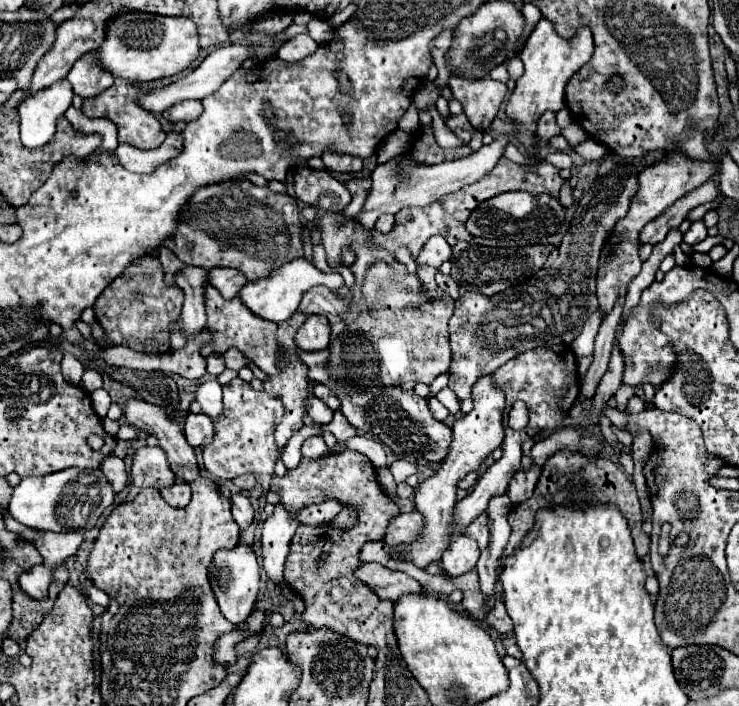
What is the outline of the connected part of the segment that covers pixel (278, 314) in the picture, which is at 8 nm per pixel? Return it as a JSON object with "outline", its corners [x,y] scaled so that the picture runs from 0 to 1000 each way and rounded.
{"outline":[[[396,367],[394,373],[388,373],[380,381],[369,384],[364,392],[332,404],[332,409],[326,409],[323,418],[326,418],[329,432],[342,446],[348,446],[353,452],[361,452],[361,455],[369,455],[369,458],[380,458],[380,455],[388,455],[402,441],[405,426],[407,426],[407,418],[415,409],[426,407],[426,404],[440,404],[448,412],[456,412],[456,409],[464,407],[464,392],[459,387],[448,387],[448,390],[445,387],[437,387],[424,373],[418,373],[415,367]]]}

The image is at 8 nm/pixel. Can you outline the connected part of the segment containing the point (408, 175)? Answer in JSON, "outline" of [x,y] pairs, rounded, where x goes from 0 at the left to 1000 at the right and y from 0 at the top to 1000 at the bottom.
{"outline":[[[678,191],[664,205],[654,205],[648,214],[637,217],[635,222],[594,231],[594,234],[567,234],[567,231],[559,231],[553,225],[553,220],[540,220],[521,234],[510,234],[502,245],[505,268],[502,268],[488,302],[480,307],[480,313],[488,316],[494,324],[505,324],[510,307],[518,302],[535,305],[545,293],[575,293],[575,290],[583,290],[586,285],[594,285],[605,273],[616,273],[624,265],[648,256],[673,234],[675,222],[681,220],[683,205],[686,205],[686,194]]]}

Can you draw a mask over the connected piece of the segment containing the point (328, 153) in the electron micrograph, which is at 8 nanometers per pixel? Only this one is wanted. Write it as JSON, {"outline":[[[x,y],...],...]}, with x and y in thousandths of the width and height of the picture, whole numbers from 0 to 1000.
{"outline":[[[440,211],[434,225],[453,245],[486,245],[491,237],[491,228],[486,222],[459,217],[459,214],[448,214],[448,211]]]}

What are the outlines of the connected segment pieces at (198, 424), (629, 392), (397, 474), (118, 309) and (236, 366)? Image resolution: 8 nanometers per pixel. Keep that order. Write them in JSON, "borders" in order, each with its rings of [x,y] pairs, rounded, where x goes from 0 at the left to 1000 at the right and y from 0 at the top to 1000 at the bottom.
{"borders":[[[[256,585],[250,596],[250,619],[261,633],[277,633],[288,625],[288,599],[280,588]]],[[[840,545],[840,551],[832,557],[832,568],[835,568],[835,576],[843,579],[848,574],[848,568],[859,559],[859,554],[851,548],[851,545]]],[[[535,653],[535,656],[529,659],[529,670],[532,670],[532,678],[535,678],[537,684],[543,684],[543,681],[548,681],[553,673],[567,670],[567,661],[559,659],[559,656],[551,656],[551,653]]],[[[199,361],[183,373],[177,373],[166,390],[161,390],[129,426],[126,438],[129,438],[129,449],[137,458],[137,463],[142,466],[142,480],[131,483],[134,492],[142,489],[169,489],[177,492],[183,497],[191,500],[226,500],[229,497],[229,458],[240,452],[240,443],[245,441],[248,432],[248,412],[234,404],[234,407],[223,407],[221,401],[221,381],[218,373],[212,370],[210,361]]],[[[307,494],[302,500],[302,508],[304,508],[304,520],[307,523],[315,523],[315,525],[323,525],[334,514],[334,508],[329,506],[329,500],[323,500],[321,494]]]]}

